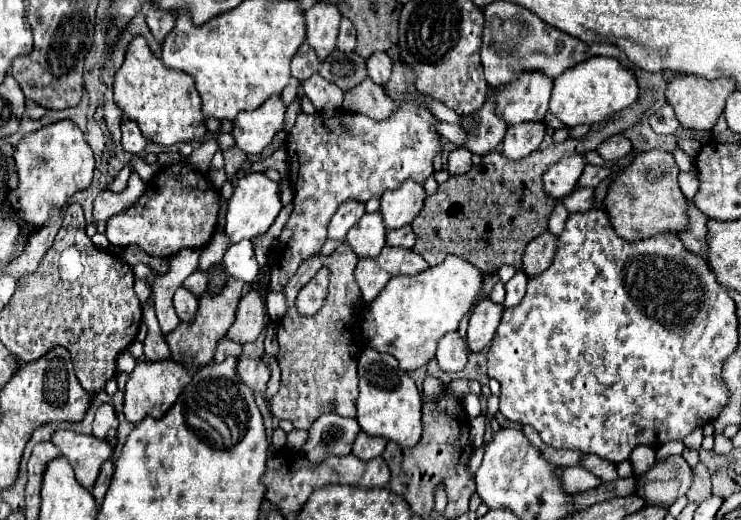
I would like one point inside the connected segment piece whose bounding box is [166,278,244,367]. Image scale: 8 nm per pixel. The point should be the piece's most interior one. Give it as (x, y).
(193, 343)

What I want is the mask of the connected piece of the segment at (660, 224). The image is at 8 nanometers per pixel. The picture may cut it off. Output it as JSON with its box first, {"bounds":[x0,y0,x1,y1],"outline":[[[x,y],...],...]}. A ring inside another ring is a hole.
{"bounds":[604,149,688,241],"outline":[[[662,149],[640,153],[634,163],[612,181],[604,207],[616,233],[626,241],[640,241],[660,233],[678,235],[688,229],[688,199],[678,185],[678,165],[672,153]]]}

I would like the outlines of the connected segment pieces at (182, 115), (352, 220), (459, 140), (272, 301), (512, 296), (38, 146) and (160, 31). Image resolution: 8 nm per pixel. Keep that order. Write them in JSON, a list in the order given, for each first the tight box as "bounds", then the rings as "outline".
[{"bounds":[114,37,206,145],"outline":[[[136,37],[114,79],[114,99],[118,107],[132,121],[138,123],[142,135],[160,145],[174,145],[182,141],[196,141],[206,133],[206,119],[202,115],[200,95],[194,89],[192,77],[182,71],[168,69],[152,51],[144,37]]]},{"bounds":[328,201,366,241],"outline":[[[346,201],[344,205],[340,205],[340,209],[334,213],[334,217],[330,219],[328,225],[328,239],[334,241],[344,241],[346,233],[352,225],[358,223],[358,219],[366,213],[364,203],[360,201]]]},{"bounds":[437,122,467,146],"outline":[[[441,122],[437,127],[437,131],[441,134],[441,136],[444,136],[457,146],[464,145],[467,139],[467,133],[464,129],[446,122]]]},{"bounds":[266,291,288,321],"outline":[[[274,291],[268,293],[266,303],[268,303],[268,313],[270,313],[272,321],[280,321],[286,315],[288,303],[286,303],[286,297],[282,293],[274,293]]]},{"bounds":[504,271,528,307],"outline":[[[518,271],[508,283],[506,283],[506,301],[504,301],[504,307],[514,307],[522,301],[524,293],[526,293],[526,283],[528,283],[528,277],[524,271]]]},{"bounds":[4,119,94,227],"outline":[[[68,119],[46,125],[40,131],[24,135],[20,143],[14,147],[14,161],[16,161],[16,173],[18,173],[18,187],[6,195],[4,207],[12,209],[24,223],[34,227],[42,227],[48,221],[50,211],[54,207],[64,207],[76,191],[86,189],[92,181],[92,171],[94,171],[94,155],[88,143],[84,141],[84,133]]]},{"bounds":[146,7,176,43],"outline":[[[150,7],[148,9],[148,15],[146,15],[146,23],[148,23],[154,39],[158,43],[162,43],[164,37],[174,29],[176,15],[172,15],[168,11],[162,11],[162,9],[156,9],[156,7]]]}]

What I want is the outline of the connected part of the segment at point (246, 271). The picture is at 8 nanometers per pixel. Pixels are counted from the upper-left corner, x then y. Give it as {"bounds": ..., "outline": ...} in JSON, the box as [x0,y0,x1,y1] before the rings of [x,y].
{"bounds":[224,241,258,283],"outline":[[[240,241],[236,245],[230,245],[230,249],[224,253],[224,265],[230,277],[238,277],[244,283],[252,283],[258,275],[252,241]]]}

